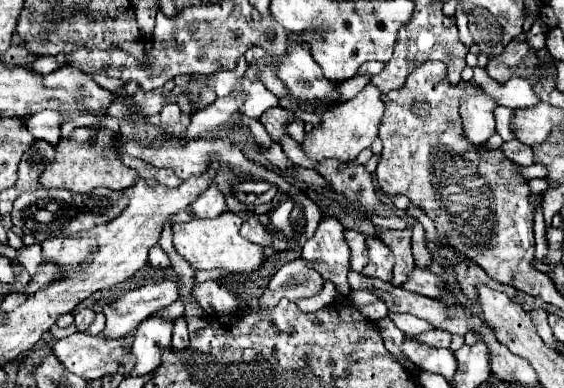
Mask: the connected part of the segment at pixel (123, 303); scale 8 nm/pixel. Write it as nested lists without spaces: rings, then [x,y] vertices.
[[[161,281],[127,291],[121,299],[103,307],[103,313],[107,317],[103,335],[107,339],[125,337],[129,331],[135,331],[143,319],[175,303],[177,297],[179,297],[177,281]]]

